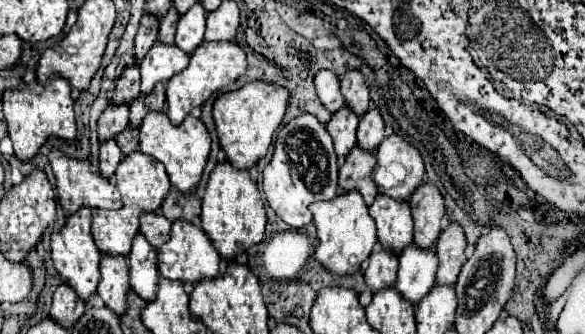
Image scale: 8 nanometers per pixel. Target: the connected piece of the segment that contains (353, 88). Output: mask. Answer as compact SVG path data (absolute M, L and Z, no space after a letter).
M347 71L347 75L341 79L341 95L345 99L345 105L357 117L369 109L369 87L359 71Z

